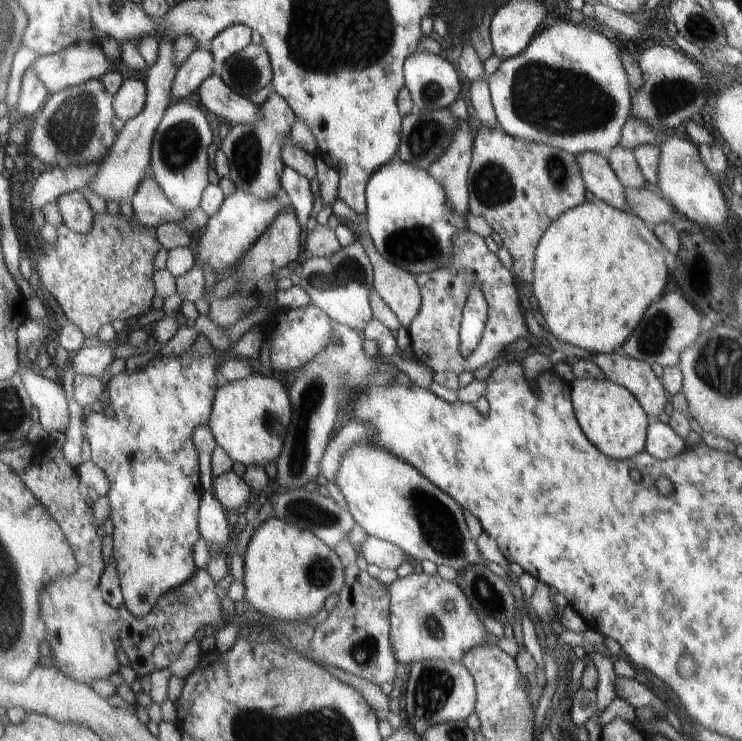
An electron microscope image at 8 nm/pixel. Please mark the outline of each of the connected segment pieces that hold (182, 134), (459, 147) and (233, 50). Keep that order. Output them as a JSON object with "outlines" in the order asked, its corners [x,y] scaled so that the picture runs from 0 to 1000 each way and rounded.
{"outlines":[[[[247,134],[228,142],[206,188],[204,225],[222,262],[239,281],[251,287],[256,289],[270,279],[274,260],[284,248],[282,232],[287,223],[279,208],[284,194],[287,175],[274,144],[261,143]]],[[[628,161],[617,162],[617,171],[609,178],[608,194],[602,198],[598,209],[594,209],[588,219],[578,225],[578,232],[597,251],[604,262],[604,269],[613,286],[632,289],[633,286],[633,256],[631,252],[632,231],[636,223],[639,209],[639,186],[635,181],[635,173]]],[[[329,32],[314,34],[296,43],[286,57],[286,72],[292,88],[296,89],[315,73],[322,73],[341,57],[338,54],[340,40]]]]}

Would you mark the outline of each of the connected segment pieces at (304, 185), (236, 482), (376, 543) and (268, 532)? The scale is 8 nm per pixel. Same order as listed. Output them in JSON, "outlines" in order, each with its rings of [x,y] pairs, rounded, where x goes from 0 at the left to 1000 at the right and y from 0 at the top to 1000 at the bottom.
{"outlines":[[[[385,224],[383,236],[380,238],[380,254],[391,267],[404,306],[411,313],[414,310],[414,300],[416,300],[419,286],[422,286],[422,267],[425,267],[422,265],[419,246],[411,238],[403,235],[396,227]]],[[[317,637],[290,644],[287,665],[309,688],[327,688],[340,672],[338,664],[329,644],[322,644]]],[[[496,723],[485,735],[474,735],[497,762],[515,768],[534,768],[546,758],[547,745],[534,734],[504,723]]],[[[373,699],[342,717],[329,753],[330,811],[365,834],[411,841],[427,831],[446,802],[460,799],[466,767],[457,750],[426,719]]]]}

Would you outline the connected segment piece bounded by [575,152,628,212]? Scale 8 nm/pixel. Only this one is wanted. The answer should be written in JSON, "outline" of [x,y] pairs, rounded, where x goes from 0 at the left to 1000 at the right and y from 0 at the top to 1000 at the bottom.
{"outline":[[[787,205],[775,209],[787,254],[794,256],[803,269],[822,275],[832,283],[845,285],[838,248],[807,206]]]}

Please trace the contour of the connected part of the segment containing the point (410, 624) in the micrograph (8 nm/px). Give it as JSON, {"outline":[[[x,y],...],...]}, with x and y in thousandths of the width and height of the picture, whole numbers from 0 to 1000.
{"outline":[[[554,773],[538,779],[523,792],[528,876],[536,895],[554,899],[559,893],[584,889],[621,895],[636,874],[664,864],[613,783],[602,785],[592,775]]]}

